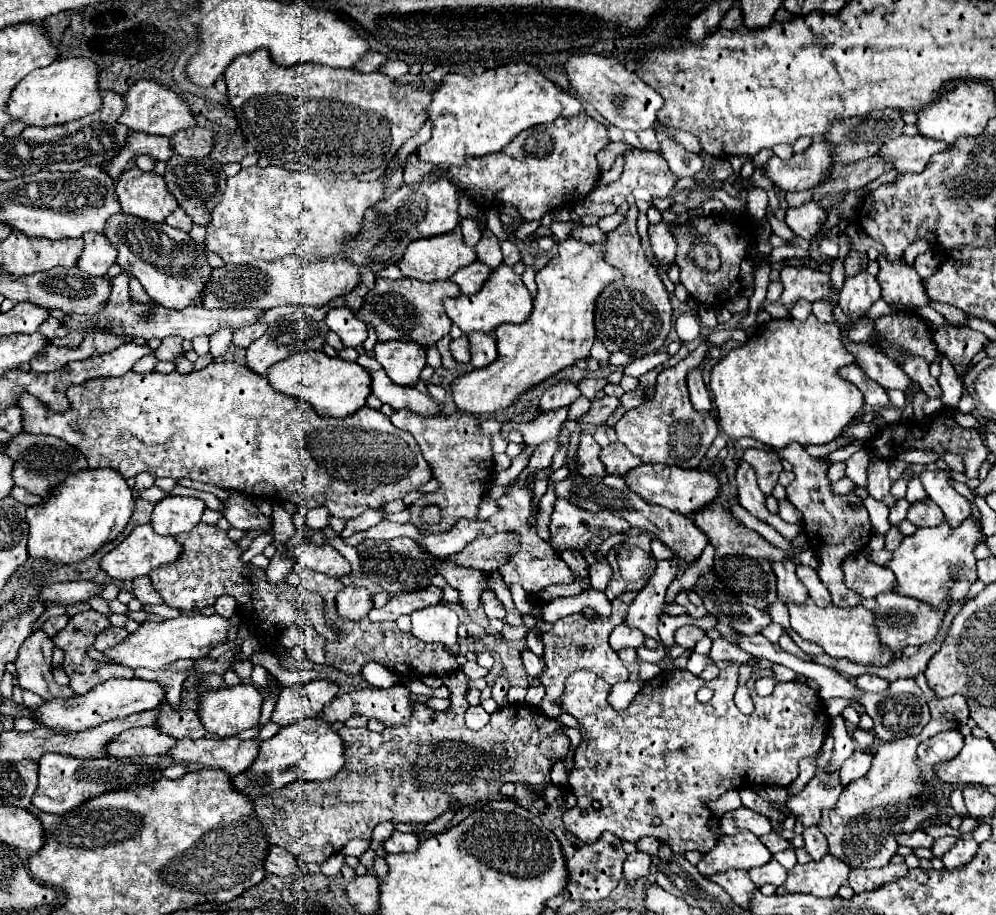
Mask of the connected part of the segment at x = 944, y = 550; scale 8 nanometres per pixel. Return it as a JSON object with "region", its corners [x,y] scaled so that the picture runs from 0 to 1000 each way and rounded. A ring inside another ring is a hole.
{"region":[[[970,566],[962,577],[954,577],[950,570],[938,577],[922,577],[916,586],[908,586],[904,597],[896,603],[896,612],[890,614],[898,630],[898,647],[904,651],[920,654],[936,664],[942,664],[950,654],[954,660],[968,656],[974,638],[981,634],[980,610],[977,601],[984,588],[984,577],[976,566]]]}

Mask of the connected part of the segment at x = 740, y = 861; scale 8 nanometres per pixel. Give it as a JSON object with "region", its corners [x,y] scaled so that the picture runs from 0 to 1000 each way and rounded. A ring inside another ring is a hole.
{"region":[[[751,907],[737,914],[723,914],[719,927],[705,936],[701,951],[705,957],[713,960],[719,953],[729,951],[753,951],[767,946],[775,938],[773,929]]]}

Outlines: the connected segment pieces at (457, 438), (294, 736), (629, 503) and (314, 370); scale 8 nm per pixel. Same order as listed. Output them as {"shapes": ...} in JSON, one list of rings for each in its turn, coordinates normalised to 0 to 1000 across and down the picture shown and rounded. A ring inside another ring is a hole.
{"shapes":[[[[408,446],[396,448],[392,459],[398,468],[410,470],[418,479],[426,503],[432,507],[436,522],[442,527],[442,533],[436,540],[428,540],[412,553],[412,570],[424,584],[442,584],[442,581],[450,581],[462,566],[480,568],[484,542],[488,542],[488,538],[492,536],[494,518],[496,518],[494,477],[482,472],[482,461],[476,455],[464,452],[464,450],[422,455],[420,450],[414,450]],[[434,549],[438,549],[444,555],[444,568],[442,573],[428,575],[422,562],[424,562],[424,555]]],[[[305,785],[301,789],[291,791],[289,796],[281,796],[277,804],[271,809],[263,809],[259,817],[259,826],[253,833],[249,844],[233,850],[233,859],[247,868],[251,874],[267,870],[275,863],[285,861],[295,852],[331,852],[345,835],[345,811],[337,800],[331,798],[331,791],[323,785]]],[[[578,518],[578,520],[570,520],[566,527],[550,527],[550,533],[556,536],[558,544],[562,546],[570,546],[580,555],[592,557],[592,560],[602,560],[602,557],[612,557],[620,564],[624,564],[635,577],[643,577],[643,579],[653,579],[659,588],[663,588],[669,597],[673,597],[677,603],[681,603],[681,608],[687,614],[697,614],[703,610],[705,601],[711,595],[711,588],[707,586],[705,579],[701,579],[695,568],[691,568],[689,564],[675,560],[671,555],[665,553],[655,553],[649,551],[645,544],[641,544],[622,520],[592,520],[590,527],[586,527],[586,520]]],[[[323,383],[293,387],[287,393],[269,402],[267,413],[277,428],[299,435],[303,442],[313,444],[323,457],[347,457],[361,448],[371,431],[371,409],[361,398],[331,391]]]]}

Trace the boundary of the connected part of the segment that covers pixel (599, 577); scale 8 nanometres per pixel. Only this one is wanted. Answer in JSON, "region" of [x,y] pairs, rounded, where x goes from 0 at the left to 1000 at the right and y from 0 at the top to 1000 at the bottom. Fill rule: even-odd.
{"region":[[[598,614],[592,619],[592,640],[596,645],[608,645],[610,636],[614,632],[614,621],[608,614]]]}

